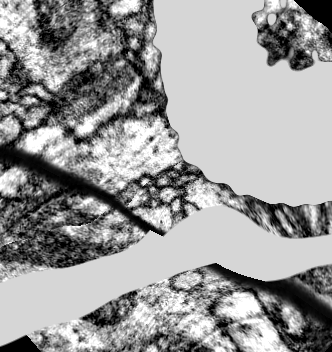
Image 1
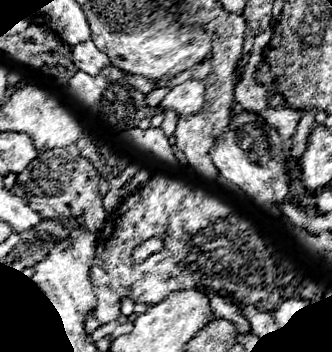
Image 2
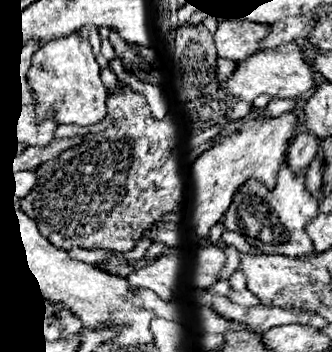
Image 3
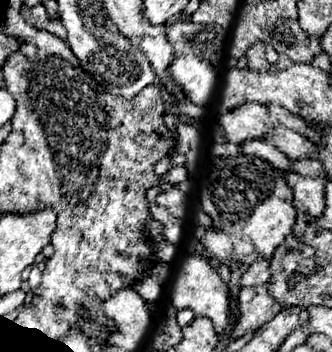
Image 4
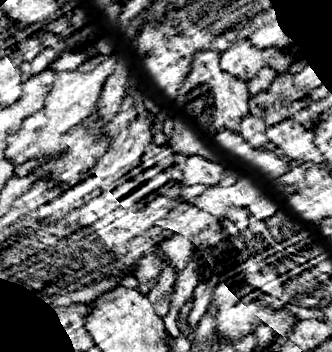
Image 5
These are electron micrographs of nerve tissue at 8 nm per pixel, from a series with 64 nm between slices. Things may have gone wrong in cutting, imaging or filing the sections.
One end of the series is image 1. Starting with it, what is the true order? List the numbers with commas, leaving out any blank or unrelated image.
1, 4, 2, 3, 5

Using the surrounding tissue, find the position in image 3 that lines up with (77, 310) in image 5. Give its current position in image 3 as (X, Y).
(50, 139)

